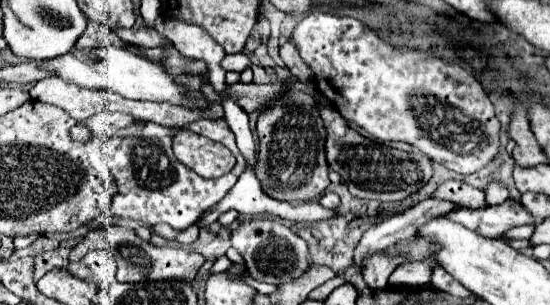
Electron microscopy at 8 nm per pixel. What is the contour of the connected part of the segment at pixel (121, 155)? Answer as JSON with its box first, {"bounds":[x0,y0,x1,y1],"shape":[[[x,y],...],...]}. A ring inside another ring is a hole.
{"bounds":[104,118,246,230],"shape":[[[224,118],[217,120],[198,120],[182,128],[158,126],[154,122],[134,124],[130,128],[120,130],[104,144],[108,156],[108,168],[114,174],[118,184],[118,194],[114,196],[108,214],[118,218],[130,218],[144,224],[170,224],[174,230],[184,230],[198,222],[198,218],[216,206],[236,184],[238,176],[246,170],[246,160],[238,150],[235,136]],[[176,130],[190,130],[226,146],[235,156],[236,164],[232,172],[226,176],[206,180],[196,172],[188,170],[176,156],[172,154],[172,136]]]}

